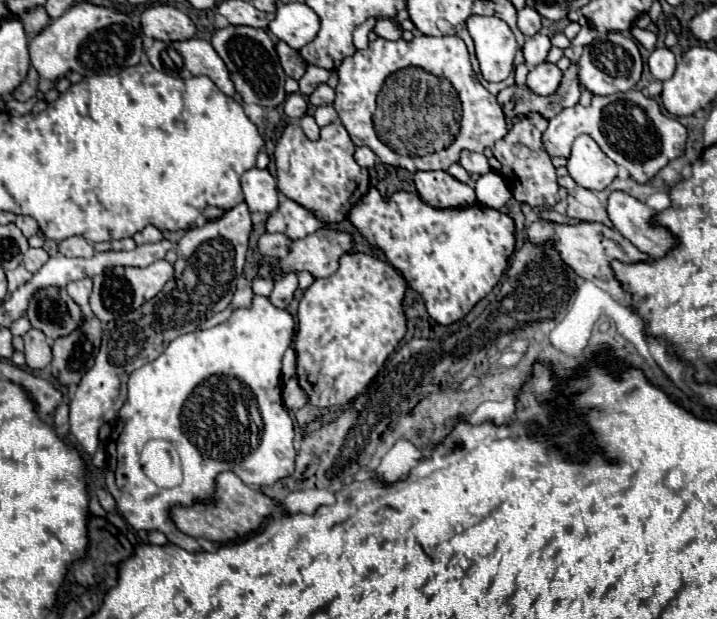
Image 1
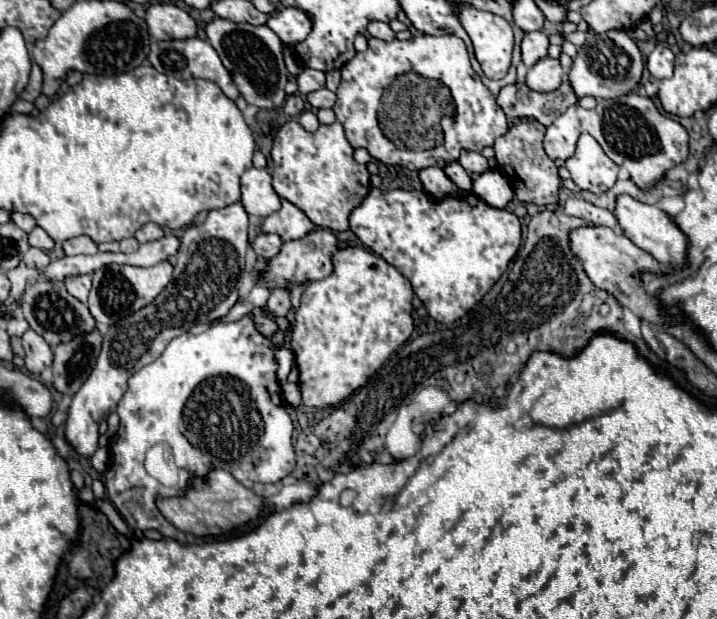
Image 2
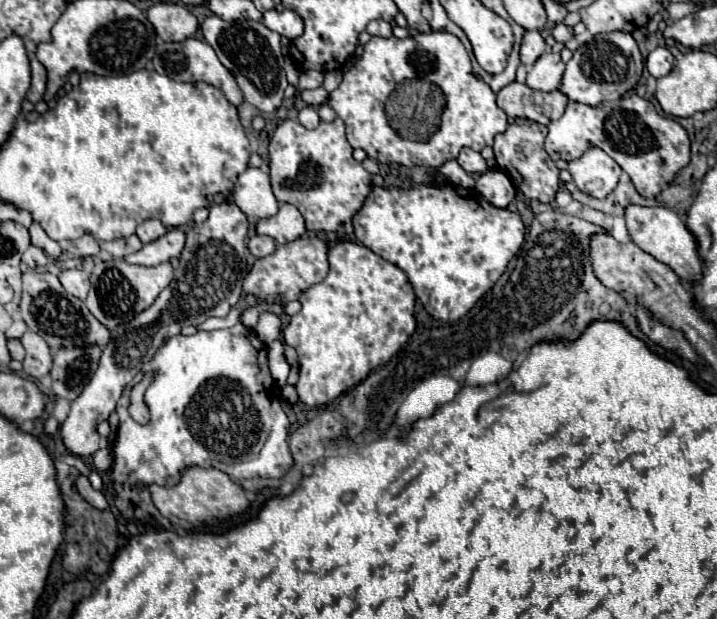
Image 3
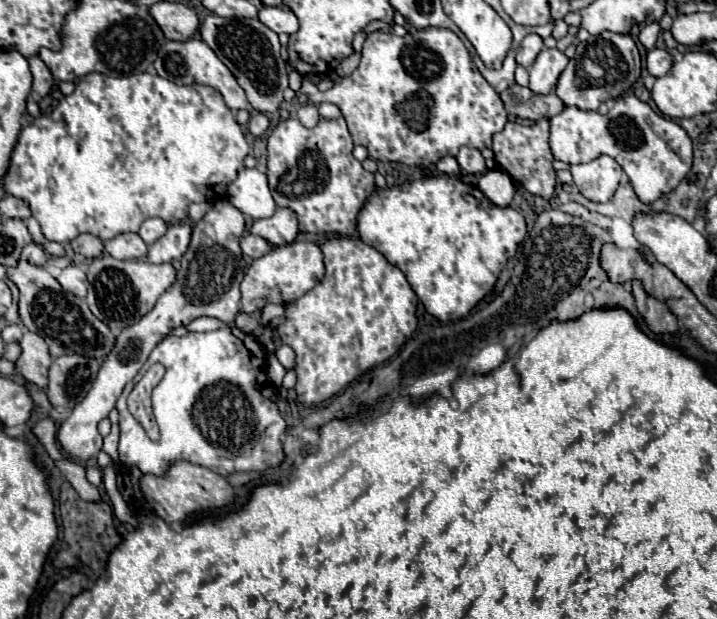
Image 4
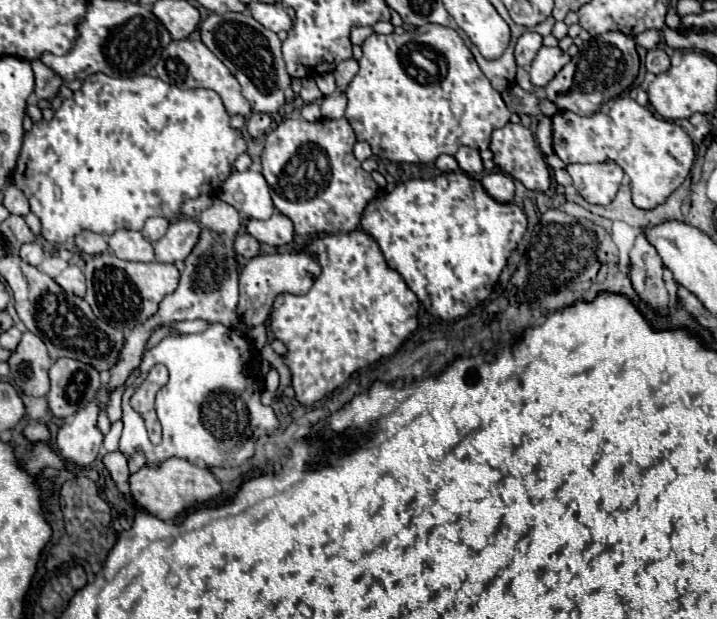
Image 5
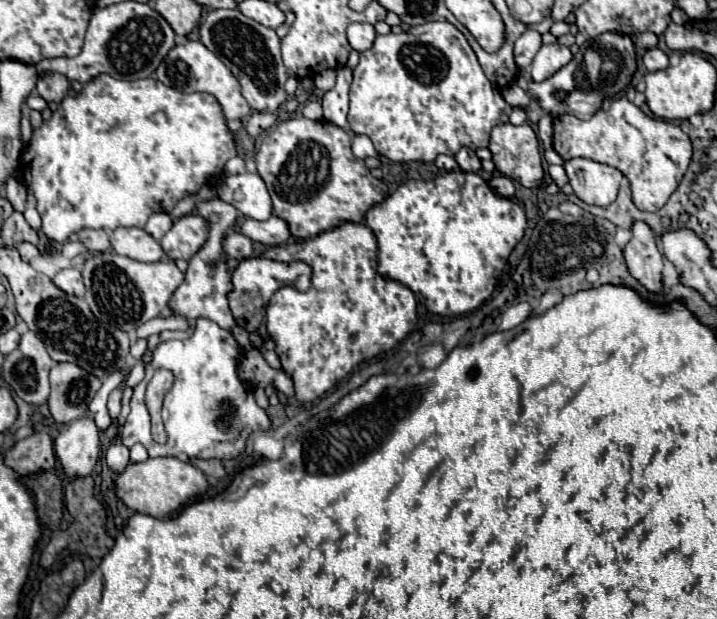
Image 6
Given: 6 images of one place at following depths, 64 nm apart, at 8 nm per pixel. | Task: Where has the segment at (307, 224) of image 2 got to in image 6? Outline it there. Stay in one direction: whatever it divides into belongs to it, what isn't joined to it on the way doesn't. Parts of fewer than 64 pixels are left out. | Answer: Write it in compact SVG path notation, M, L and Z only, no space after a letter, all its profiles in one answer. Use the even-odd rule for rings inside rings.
M272 214L264 222L246 218L240 230L242 230L244 236L248 236L254 242L260 242L264 246L282 246L282 244L286 244L290 240L288 224L282 218L278 218L276 214Z

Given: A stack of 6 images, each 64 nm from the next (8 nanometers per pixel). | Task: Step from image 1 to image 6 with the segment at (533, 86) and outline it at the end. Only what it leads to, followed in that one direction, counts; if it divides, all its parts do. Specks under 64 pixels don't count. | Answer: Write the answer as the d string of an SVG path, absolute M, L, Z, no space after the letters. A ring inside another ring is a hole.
M560 44L542 46L532 62L532 80L542 82L542 80L550 78L554 72L558 72L570 60L572 60L572 52L566 46L560 46Z

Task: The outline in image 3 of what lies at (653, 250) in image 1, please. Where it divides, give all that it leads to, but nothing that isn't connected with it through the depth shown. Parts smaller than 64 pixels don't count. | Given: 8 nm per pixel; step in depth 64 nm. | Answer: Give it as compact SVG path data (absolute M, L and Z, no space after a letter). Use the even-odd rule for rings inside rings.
M628 204L624 208L624 220L632 242L640 246L644 252L652 254L662 264L670 266L682 280L688 280L688 276L696 276L696 272L700 272L700 260L696 260L696 240L692 240L692 232L684 228L684 220L678 214L662 206L650 208Z

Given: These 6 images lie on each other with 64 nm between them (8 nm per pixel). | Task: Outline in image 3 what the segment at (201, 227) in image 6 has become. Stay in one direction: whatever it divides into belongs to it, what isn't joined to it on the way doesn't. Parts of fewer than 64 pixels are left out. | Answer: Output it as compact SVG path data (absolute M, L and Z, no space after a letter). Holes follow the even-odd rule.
M172 228L162 238L144 244L142 250L128 254L122 260L130 264L140 264L140 266L156 266L156 264L168 262L170 258L178 258L182 248L184 248L184 232Z

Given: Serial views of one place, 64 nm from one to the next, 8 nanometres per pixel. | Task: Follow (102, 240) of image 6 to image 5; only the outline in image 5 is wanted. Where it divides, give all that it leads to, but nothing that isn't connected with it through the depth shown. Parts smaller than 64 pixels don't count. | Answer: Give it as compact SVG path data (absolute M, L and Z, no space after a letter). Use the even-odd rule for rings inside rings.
M80 232L74 238L74 246L78 252L84 252L84 254L102 254L104 250L108 250L106 238L96 232Z

